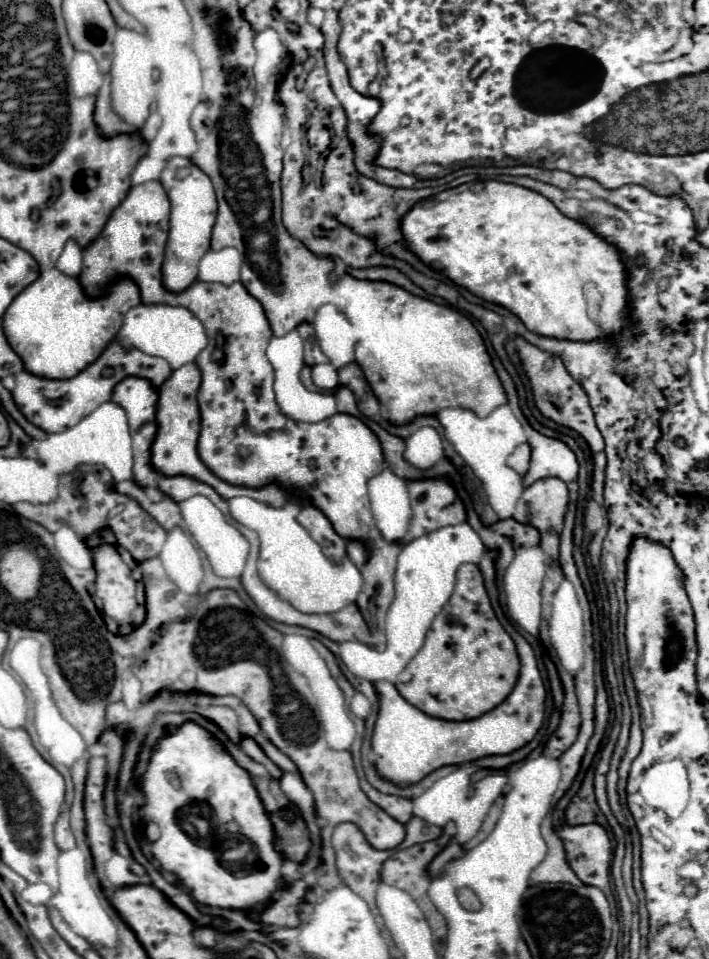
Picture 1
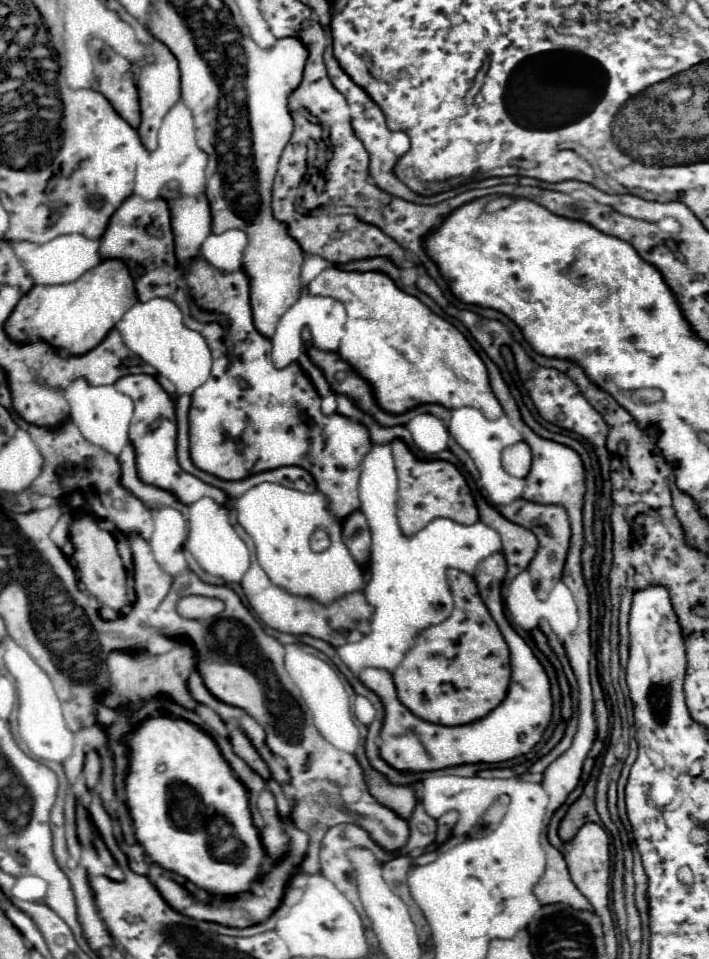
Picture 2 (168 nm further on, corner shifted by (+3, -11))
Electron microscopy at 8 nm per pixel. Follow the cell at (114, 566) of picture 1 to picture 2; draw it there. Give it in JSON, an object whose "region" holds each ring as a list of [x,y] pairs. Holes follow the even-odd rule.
{"region":[[[87,514],[79,520],[73,520],[71,524],[71,542],[75,546],[75,560],[77,568],[81,570],[81,582],[85,584],[87,592],[91,592],[101,606],[113,608],[115,612],[121,612],[121,608],[127,604],[127,574],[123,568],[123,562],[115,548],[115,538],[111,532],[101,530],[97,526],[97,518],[93,514]]]}

